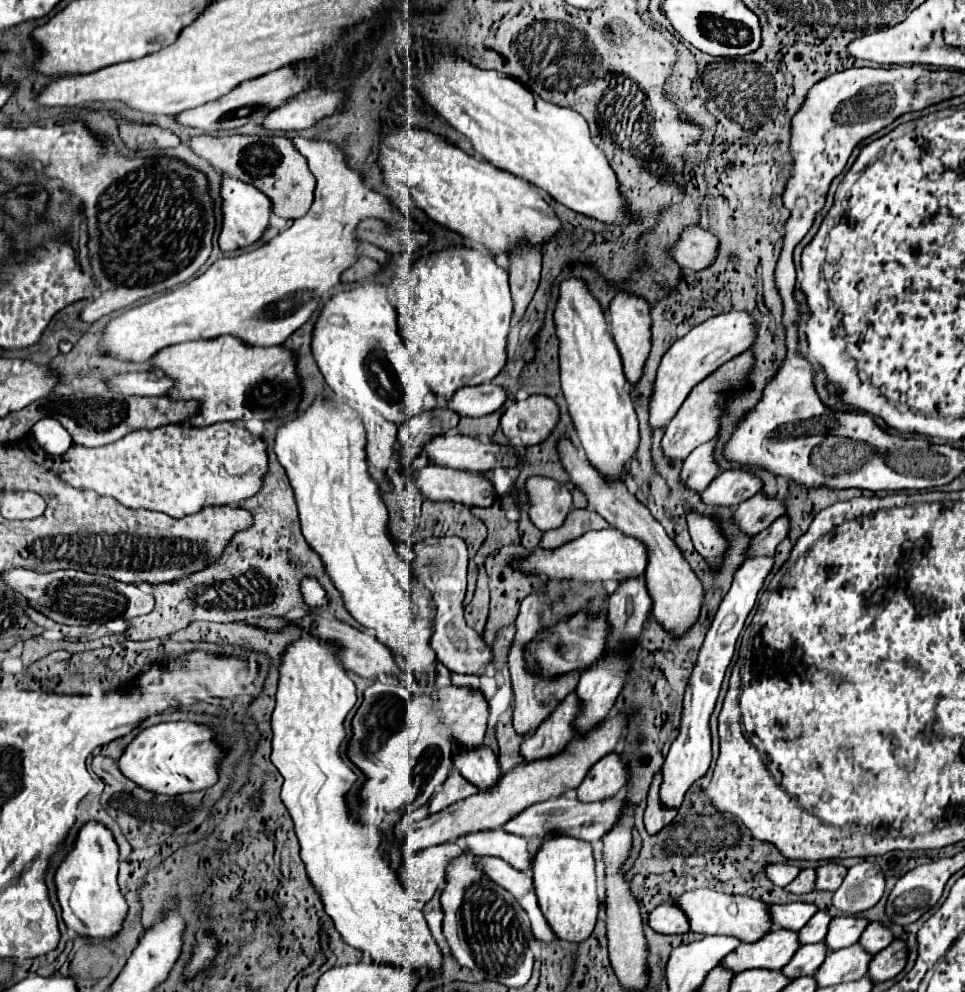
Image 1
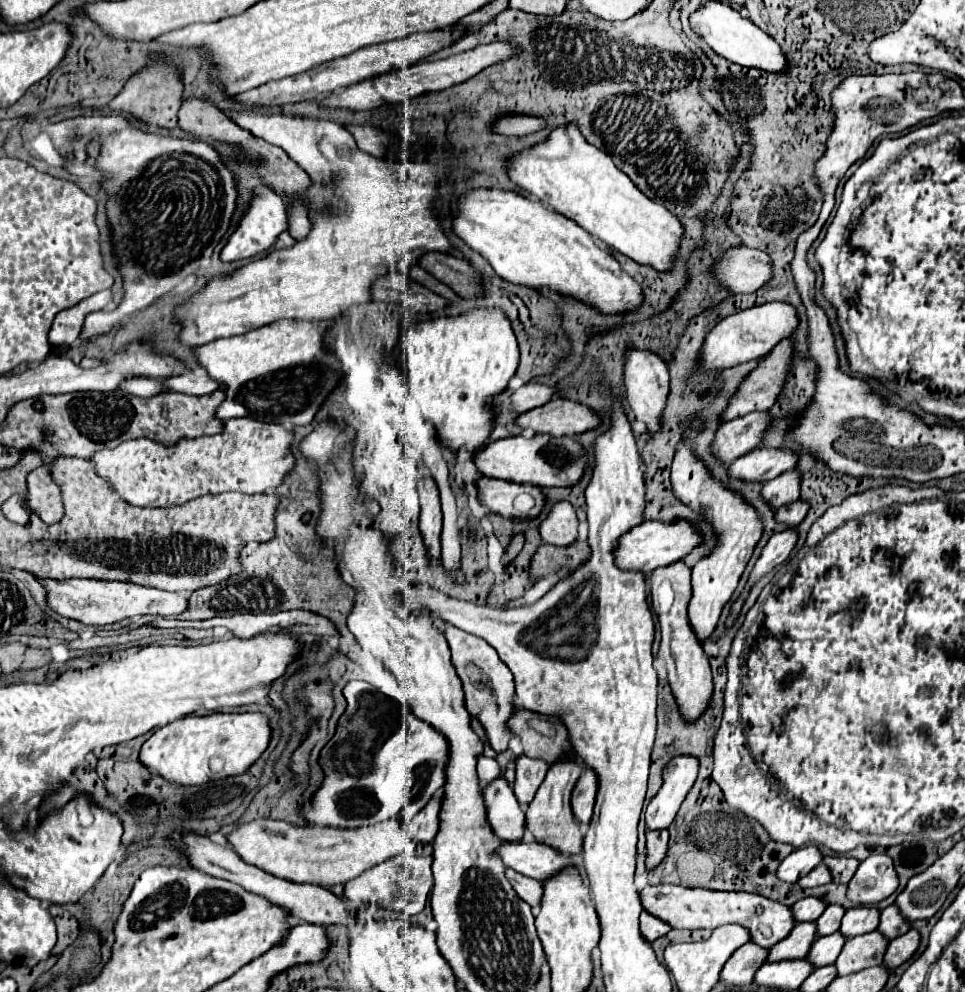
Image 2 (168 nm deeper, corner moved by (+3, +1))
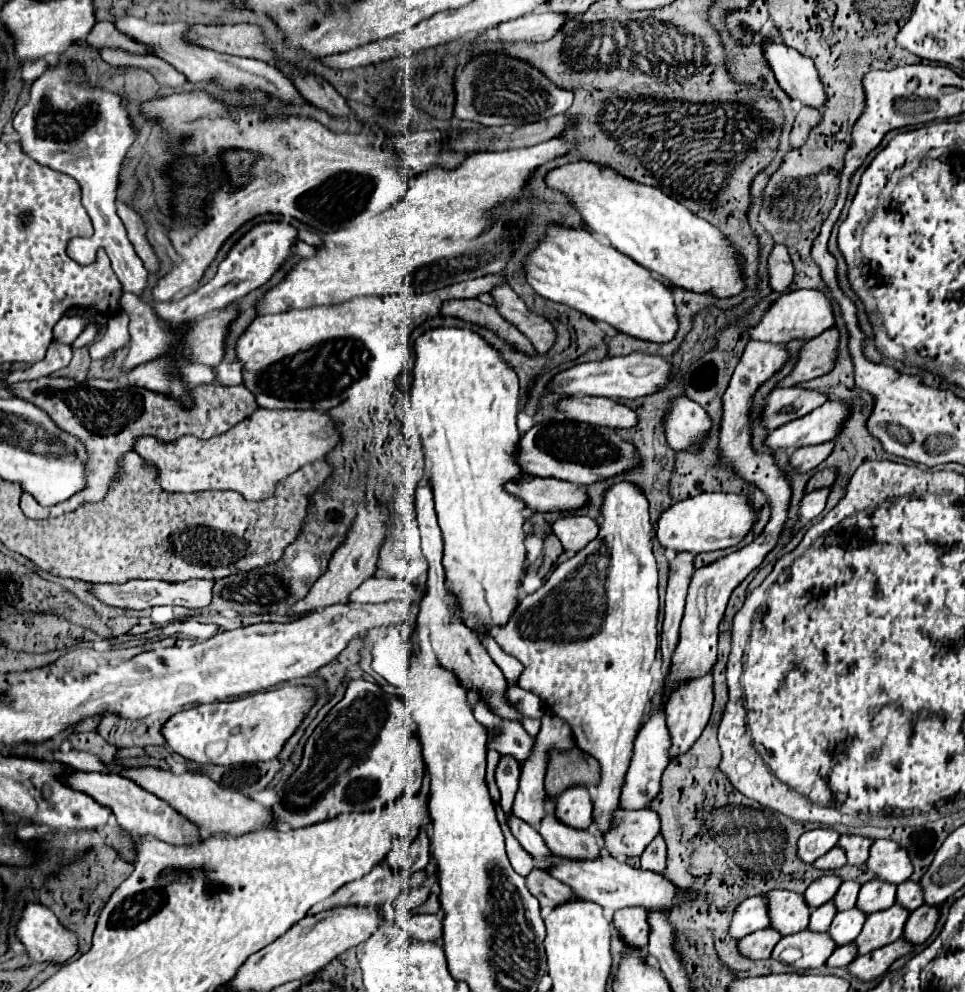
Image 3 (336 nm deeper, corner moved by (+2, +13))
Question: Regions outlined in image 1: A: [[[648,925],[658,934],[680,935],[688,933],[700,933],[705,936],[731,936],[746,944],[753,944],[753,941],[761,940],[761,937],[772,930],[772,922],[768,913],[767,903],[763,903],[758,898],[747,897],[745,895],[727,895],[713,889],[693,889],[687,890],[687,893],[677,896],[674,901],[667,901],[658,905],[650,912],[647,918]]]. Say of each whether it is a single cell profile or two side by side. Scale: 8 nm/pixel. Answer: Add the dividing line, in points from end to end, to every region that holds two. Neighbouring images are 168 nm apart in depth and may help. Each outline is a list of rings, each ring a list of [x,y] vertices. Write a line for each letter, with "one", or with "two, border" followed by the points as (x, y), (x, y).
A: two, border (673, 901), (685, 914), (690, 930)

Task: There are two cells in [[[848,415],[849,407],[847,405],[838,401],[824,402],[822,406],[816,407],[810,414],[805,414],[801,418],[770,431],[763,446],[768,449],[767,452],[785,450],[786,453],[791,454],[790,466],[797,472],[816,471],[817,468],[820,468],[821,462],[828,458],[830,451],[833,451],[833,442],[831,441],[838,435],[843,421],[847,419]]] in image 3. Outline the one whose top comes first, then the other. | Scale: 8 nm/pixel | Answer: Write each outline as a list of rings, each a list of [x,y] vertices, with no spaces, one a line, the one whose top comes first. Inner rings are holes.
[[[838,401],[824,402],[810,414],[770,431],[763,446],[767,452],[785,450],[792,454],[799,448],[825,444],[838,435],[848,415],[847,405]]]
[[[833,442],[807,446],[795,450],[790,456],[790,466],[797,472],[808,473],[820,468],[821,462],[828,458],[830,451],[833,451]]]

